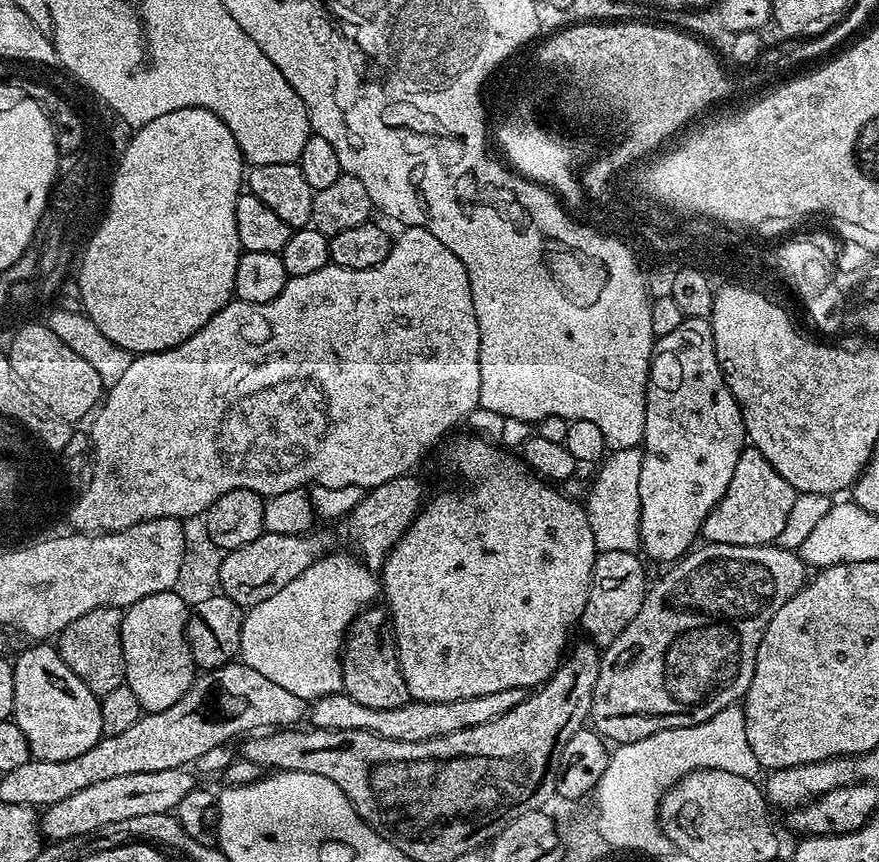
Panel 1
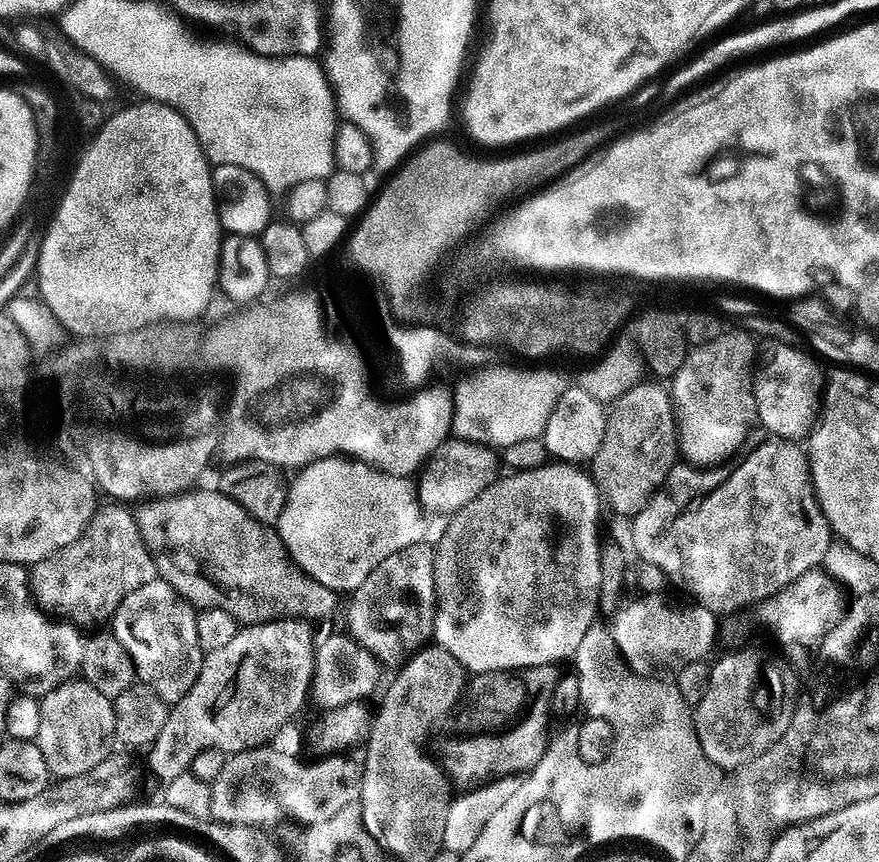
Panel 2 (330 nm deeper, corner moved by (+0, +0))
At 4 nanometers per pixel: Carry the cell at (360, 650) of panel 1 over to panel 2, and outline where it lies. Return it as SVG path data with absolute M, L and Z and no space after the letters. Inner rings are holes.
M423 540L390 554L351 593L347 631L368 647L383 665L403 665L429 643L436 627L436 551Z

